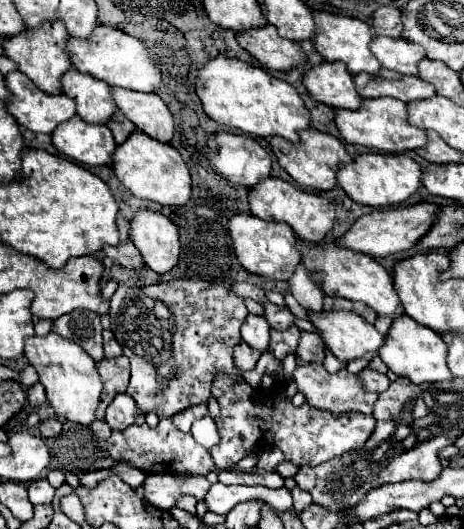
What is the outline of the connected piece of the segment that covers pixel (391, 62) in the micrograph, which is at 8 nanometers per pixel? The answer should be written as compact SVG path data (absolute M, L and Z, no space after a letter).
M375 37L371 41L371 49L385 69L397 71L401 75L417 75L419 61L427 57L421 45L405 41L405 39Z

